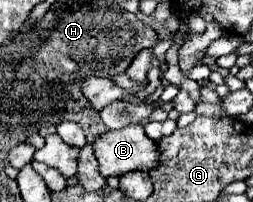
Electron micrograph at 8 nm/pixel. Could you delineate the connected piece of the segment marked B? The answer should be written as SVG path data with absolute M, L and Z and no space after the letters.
M142 124L106 132L92 146L104 178L122 176L134 170L148 172L160 164L160 150L156 142L146 136Z

